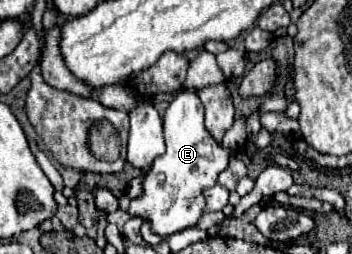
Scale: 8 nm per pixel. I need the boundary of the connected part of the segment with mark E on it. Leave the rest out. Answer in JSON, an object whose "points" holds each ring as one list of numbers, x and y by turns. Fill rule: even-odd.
{"points":[[181,90,169,104,163,130,167,152,159,156,143,180,143,196,131,200,127,212,131,216,143,216,153,224,153,232,169,236,187,228,193,228,201,218,205,204,201,204,201,190,217,182,219,172,227,168,231,150,221,148,205,130,205,108,195,90]]}

